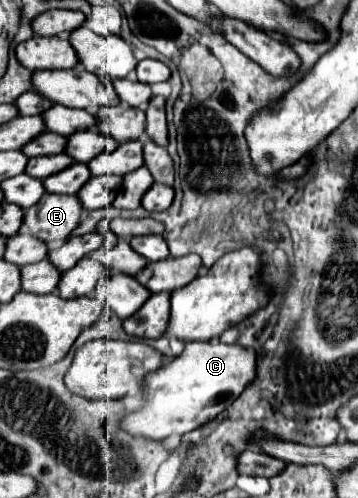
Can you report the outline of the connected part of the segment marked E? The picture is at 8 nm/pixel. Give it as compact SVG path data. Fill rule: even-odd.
M46 193L38 205L32 205L24 211L24 225L38 239L66 241L70 233L80 225L82 203L76 195L52 195Z

